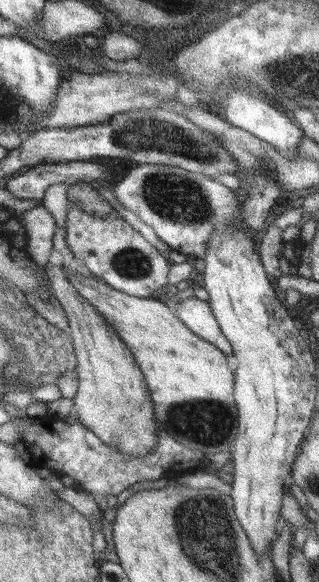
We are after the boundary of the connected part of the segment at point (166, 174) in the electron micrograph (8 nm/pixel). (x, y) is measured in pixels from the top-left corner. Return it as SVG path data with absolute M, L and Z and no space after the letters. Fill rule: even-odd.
M139 164L127 171L127 175L113 187L113 197L125 209L132 211L149 227L159 239L172 250L187 257L205 258L206 244L220 229L228 229L239 222L237 197L232 189L220 181L201 174L192 173L171 165Z

